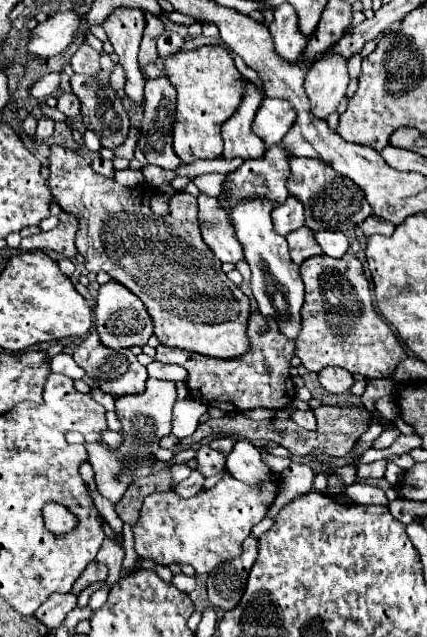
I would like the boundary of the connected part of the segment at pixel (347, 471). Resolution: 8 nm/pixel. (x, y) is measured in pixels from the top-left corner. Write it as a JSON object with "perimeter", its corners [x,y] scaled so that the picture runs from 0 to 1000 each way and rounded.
{"perimeter":[[[801,732],[801,735],[787,735],[787,738],[773,738],[773,741],[787,741],[810,760],[829,760],[834,757],[834,732]]]}

